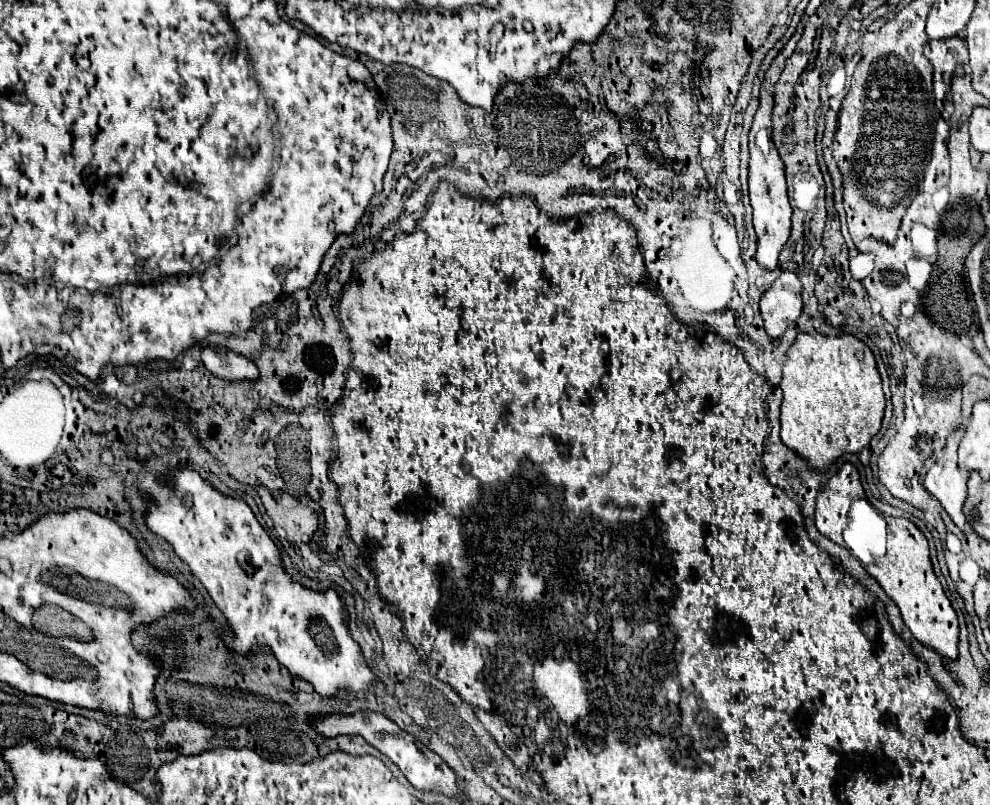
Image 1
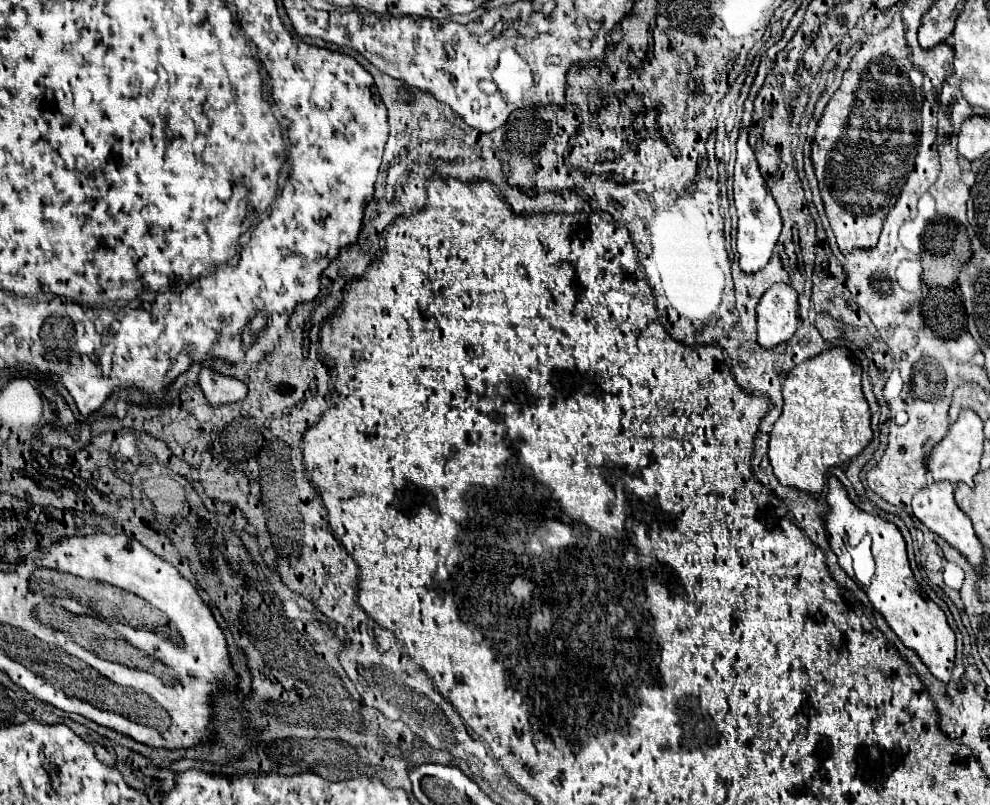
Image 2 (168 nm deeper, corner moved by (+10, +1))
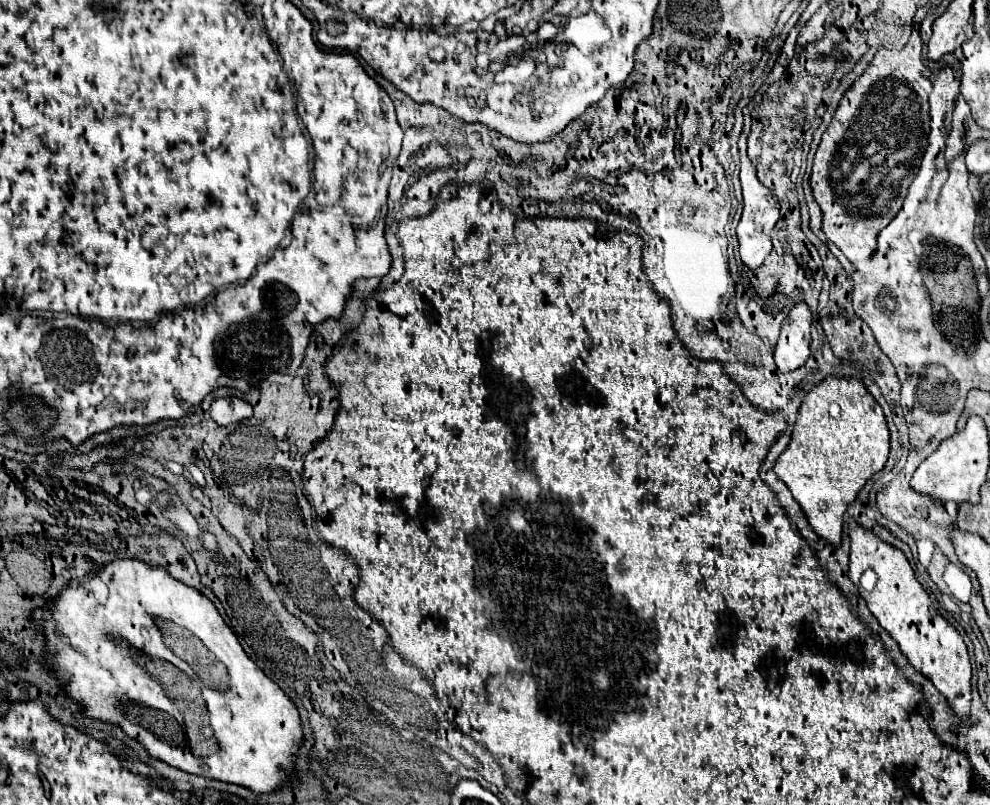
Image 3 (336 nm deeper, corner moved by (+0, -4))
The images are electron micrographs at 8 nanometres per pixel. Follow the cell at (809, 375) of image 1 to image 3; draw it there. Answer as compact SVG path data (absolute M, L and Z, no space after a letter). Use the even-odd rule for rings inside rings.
M827 377L815 385L803 399L803 405L797 415L797 423L791 435L791 443L785 453L775 463L777 477L789 487L795 501L801 505L811 529L829 541L829 545L841 545L843 515L849 503L855 501L861 487L885 467L889 455L889 429L881 405L869 395L865 385L859 379L837 379Z

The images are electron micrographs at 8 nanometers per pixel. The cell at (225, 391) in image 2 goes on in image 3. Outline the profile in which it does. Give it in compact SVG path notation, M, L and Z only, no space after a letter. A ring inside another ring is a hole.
M237 397L217 399L211 405L211 417L219 427L227 427L231 423L239 423L243 419L249 419L251 415L253 415L253 407L247 401L241 401Z

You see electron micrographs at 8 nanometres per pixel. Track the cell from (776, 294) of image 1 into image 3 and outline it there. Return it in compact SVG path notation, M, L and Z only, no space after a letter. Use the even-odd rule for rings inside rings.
M805 303L795 305L781 325L781 335L775 345L775 363L779 371L789 373L799 369L809 359L811 345L811 311Z

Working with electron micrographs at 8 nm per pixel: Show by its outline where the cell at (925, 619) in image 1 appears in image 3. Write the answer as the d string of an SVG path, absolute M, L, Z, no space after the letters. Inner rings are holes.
M851 521L849 537L849 577L855 583L855 587L861 587L859 579L867 569L873 569L877 573L877 585L871 593L859 589L869 611L875 615L879 625L897 641L899 649L909 659L909 663L919 673L923 673L947 699L953 713L957 717L967 717L971 707L971 663L963 637L941 615L933 615L929 611L929 595L915 579L909 561L899 549L883 543L855 521Z

